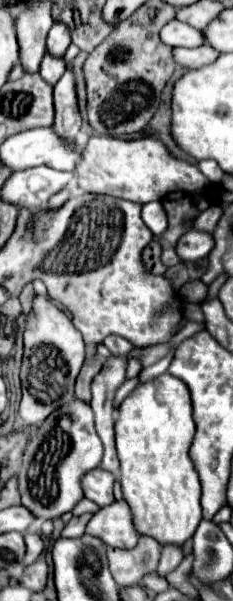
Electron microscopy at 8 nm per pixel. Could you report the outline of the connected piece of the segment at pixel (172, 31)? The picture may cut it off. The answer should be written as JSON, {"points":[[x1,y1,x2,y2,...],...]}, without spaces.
{"points":[[170,20,162,30,160,30,160,38,166,46,184,46,184,48,196,48,196,46,202,46,204,44,204,38,202,38,202,32,184,24,184,22,178,22,178,20]]}

